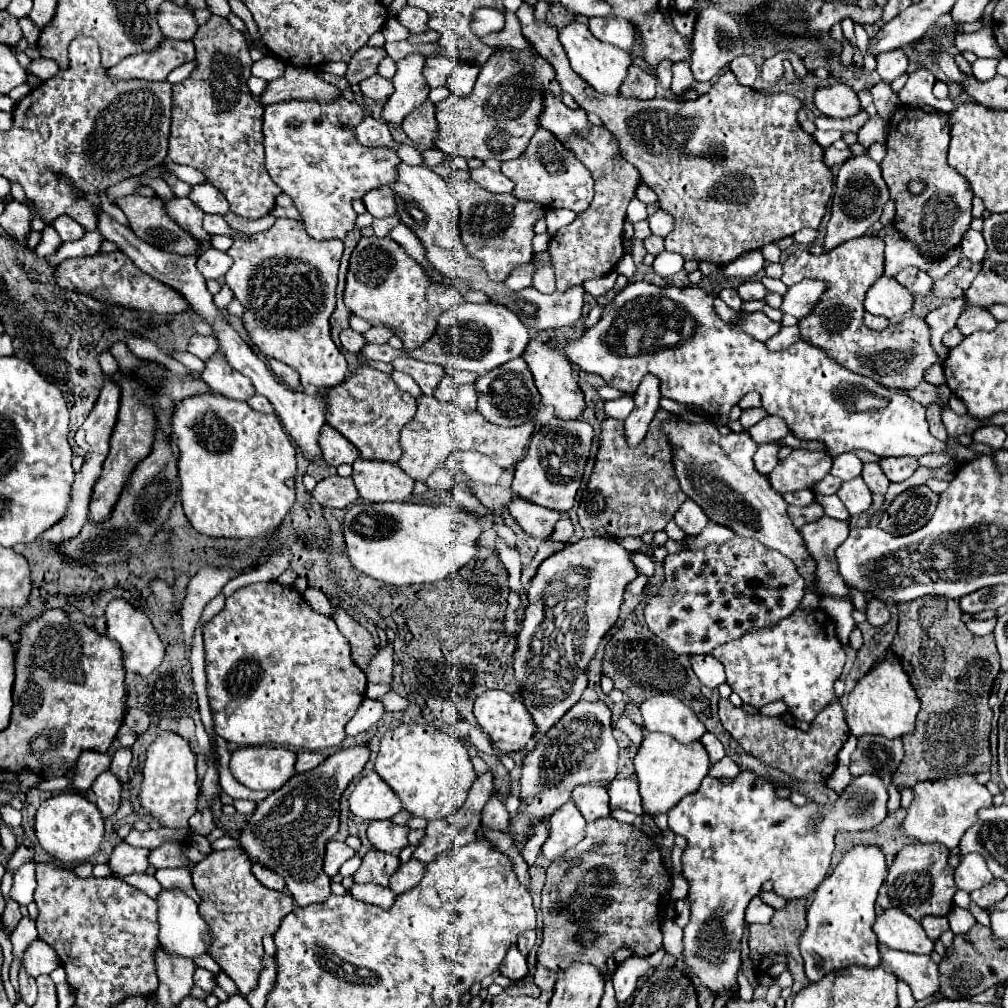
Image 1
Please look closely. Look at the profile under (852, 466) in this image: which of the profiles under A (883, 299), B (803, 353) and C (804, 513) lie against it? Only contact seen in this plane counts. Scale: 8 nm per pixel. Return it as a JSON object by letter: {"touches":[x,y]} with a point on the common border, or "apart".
{"A":"apart","B":{"touches":[843,453]},"C":"apart"}

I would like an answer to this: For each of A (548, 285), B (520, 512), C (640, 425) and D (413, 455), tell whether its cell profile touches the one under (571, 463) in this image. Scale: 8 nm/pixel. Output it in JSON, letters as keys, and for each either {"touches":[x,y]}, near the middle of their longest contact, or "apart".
{"A":"apart","B":{"touches":[537,503]},"C":"apart","D":{"touches":[526,449]}}

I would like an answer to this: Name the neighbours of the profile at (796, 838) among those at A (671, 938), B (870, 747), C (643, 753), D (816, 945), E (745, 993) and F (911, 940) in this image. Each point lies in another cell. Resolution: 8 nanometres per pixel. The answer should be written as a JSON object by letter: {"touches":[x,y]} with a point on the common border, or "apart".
{"A":{"touches":[682,943]},"B":{"touches":[874,774]},"C":{"touches":[687,794]},"D":{"touches":[815,888]},"E":{"touches":[736,981]},"F":"apart"}

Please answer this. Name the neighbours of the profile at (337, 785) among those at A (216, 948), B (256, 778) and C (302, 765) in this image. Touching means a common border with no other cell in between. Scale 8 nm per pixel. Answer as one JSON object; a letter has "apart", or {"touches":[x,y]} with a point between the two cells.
{"A":{"touches":[245,854]},"B":{"touches":[284,783]},"C":{"touches":[313,768]}}

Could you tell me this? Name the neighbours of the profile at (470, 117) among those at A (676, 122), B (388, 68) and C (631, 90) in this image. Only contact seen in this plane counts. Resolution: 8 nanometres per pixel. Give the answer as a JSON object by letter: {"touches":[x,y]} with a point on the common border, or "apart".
{"A":{"touches":[550,66]},"B":"apart","C":"apart"}

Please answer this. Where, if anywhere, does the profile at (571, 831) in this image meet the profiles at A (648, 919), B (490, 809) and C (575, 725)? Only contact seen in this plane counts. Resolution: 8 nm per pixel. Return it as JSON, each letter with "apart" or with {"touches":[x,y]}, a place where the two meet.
{"A":{"touches":[573,846]},"B":"apart","C":{"touches":[559,808]}}

